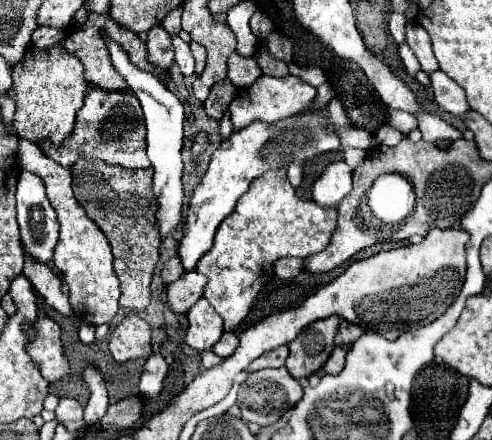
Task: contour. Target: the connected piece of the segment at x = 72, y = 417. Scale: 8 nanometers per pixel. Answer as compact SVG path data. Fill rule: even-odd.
M70 397L60 399L60 403L58 403L55 413L62 423L83 419L83 407L76 399L70 399Z

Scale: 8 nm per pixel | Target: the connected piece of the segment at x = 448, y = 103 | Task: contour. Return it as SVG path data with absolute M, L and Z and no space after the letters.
M434 71L430 79L432 79L434 99L441 108L458 117L464 117L470 111L464 89L458 83L454 83L446 73Z

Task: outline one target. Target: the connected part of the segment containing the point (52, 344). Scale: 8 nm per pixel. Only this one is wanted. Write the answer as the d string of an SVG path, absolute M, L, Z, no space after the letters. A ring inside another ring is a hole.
M40 317L36 321L36 339L28 345L28 353L50 383L66 377L70 371L70 365L62 353L60 327L48 317Z

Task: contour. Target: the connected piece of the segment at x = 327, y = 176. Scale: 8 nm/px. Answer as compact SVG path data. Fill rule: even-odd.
M340 161L328 165L322 177L312 187L312 199L324 209L338 209L342 199L352 189L352 169Z

